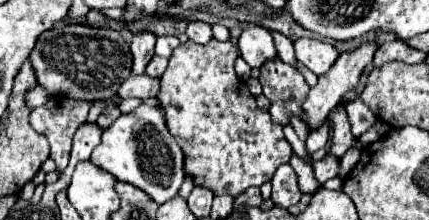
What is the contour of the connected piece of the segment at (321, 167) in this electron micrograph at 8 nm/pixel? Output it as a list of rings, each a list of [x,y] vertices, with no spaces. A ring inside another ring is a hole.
[[[327,155],[325,159],[313,163],[313,175],[315,175],[315,179],[317,179],[319,185],[325,183],[327,179],[335,177],[337,169],[339,169],[339,159],[335,159],[333,155]]]

